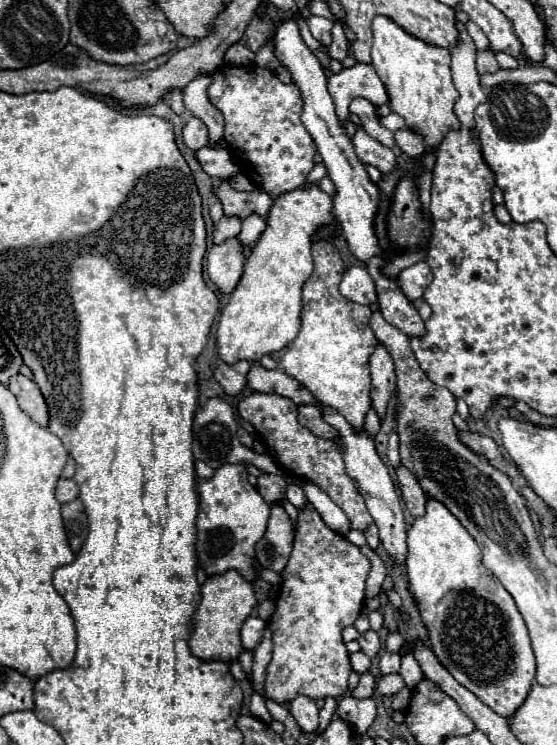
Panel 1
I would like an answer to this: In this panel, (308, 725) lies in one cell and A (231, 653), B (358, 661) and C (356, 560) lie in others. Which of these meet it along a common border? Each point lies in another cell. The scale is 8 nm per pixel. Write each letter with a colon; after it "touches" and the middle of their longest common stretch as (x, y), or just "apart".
A: apart
B: apart
C: touches (302, 694)

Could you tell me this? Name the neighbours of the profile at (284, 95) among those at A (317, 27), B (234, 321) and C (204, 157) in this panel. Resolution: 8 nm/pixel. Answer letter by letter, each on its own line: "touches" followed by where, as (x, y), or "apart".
A: apart
B: touches (289, 190)
C: touches (233, 158)

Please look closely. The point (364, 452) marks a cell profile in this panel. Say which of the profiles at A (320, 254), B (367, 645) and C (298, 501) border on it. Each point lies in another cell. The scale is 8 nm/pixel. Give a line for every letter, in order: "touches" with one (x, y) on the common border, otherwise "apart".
A: touches (343, 418)
B: apart
C: apart

